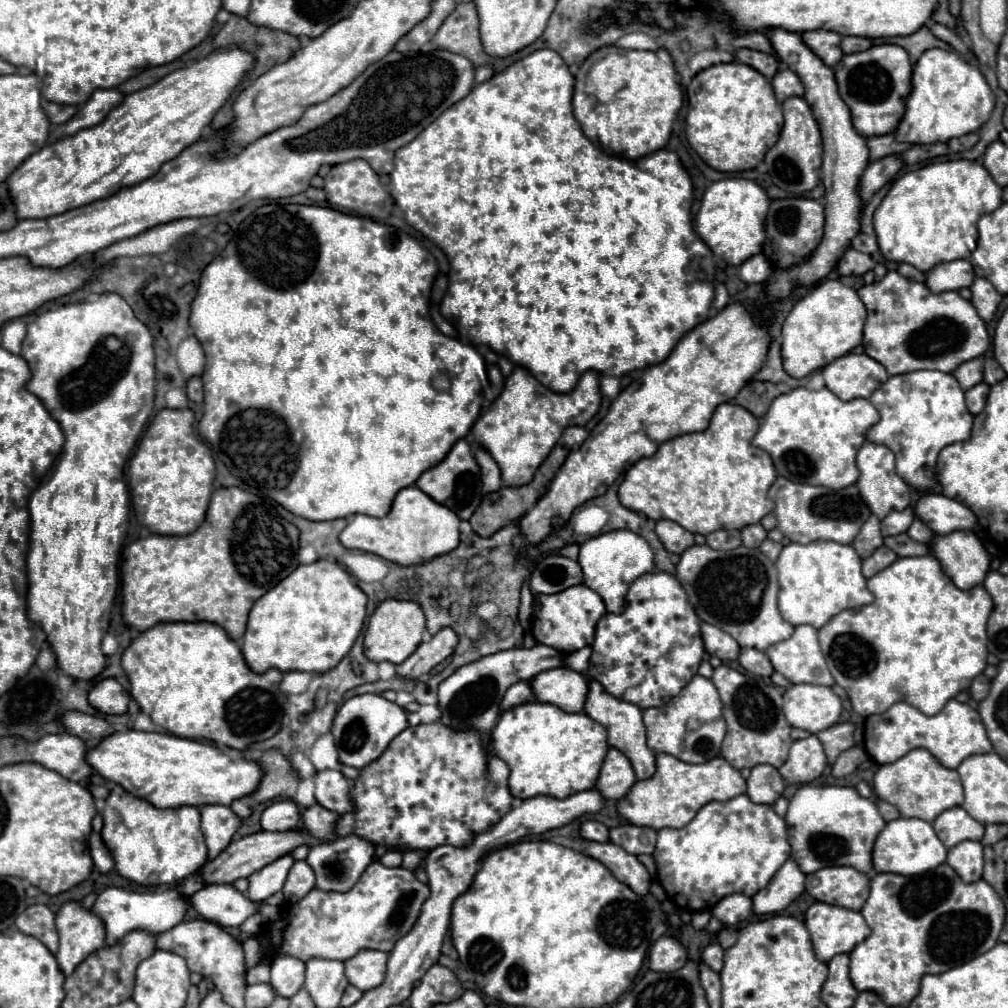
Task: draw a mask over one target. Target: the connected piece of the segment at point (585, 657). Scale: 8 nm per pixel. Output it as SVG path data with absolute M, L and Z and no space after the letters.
M584 647L577 652L568 654L563 661L563 666L572 668L577 672L583 672L589 667L591 654L592 647Z

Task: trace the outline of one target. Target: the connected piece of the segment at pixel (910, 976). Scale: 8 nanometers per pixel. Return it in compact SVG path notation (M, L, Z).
M943 863L937 869L927 871L923 875L915 875L915 877L905 877L905 875L895 875L895 873L877 873L877 877L871 879L871 893L869 893L867 903L861 909L861 915L865 917L867 925L871 927L871 935L851 951L851 981L855 983L857 991L875 991L883 999L883 1003L887 1003L887 1007L895 1007L895 1005L907 1007L911 1003L911 999L919 993L919 983L921 983L923 975L927 975L927 973L945 973L953 967L959 967L959 965L963 965L963 963L967 963L975 957L983 955L993 945L997 945L997 937L999 937L999 933L1003 929L1003 923L1005 923L1005 903L997 895L997 891L989 883L985 883L983 879L979 879L975 883L963 883L959 879L959 875L947 863Z

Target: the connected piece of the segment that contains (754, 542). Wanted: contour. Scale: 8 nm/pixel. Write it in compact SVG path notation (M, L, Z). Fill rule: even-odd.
M757 523L757 525L747 525L741 529L741 539L745 547L759 547L767 539L767 531Z

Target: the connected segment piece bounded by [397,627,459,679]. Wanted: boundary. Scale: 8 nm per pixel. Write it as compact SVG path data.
M451 627L441 629L429 643L421 643L407 661L397 665L397 675L411 679L427 675L437 663L445 661L455 651L457 643L459 635L455 635Z

